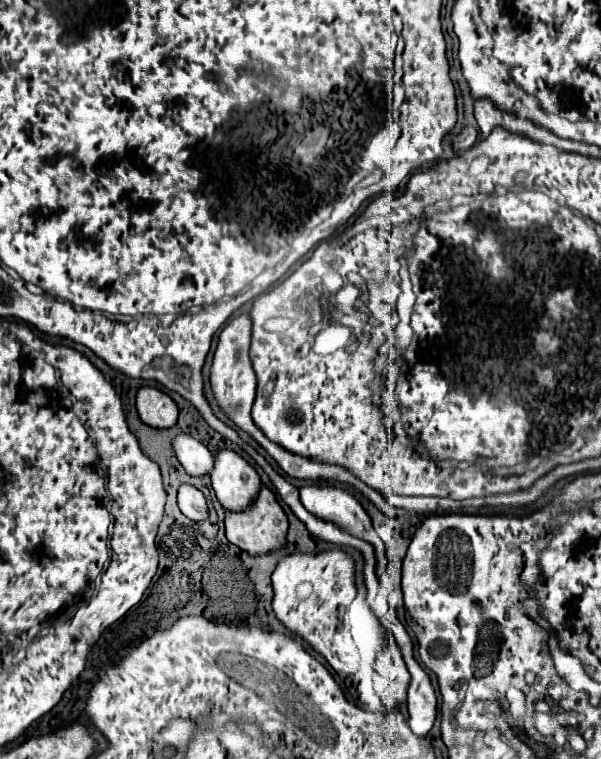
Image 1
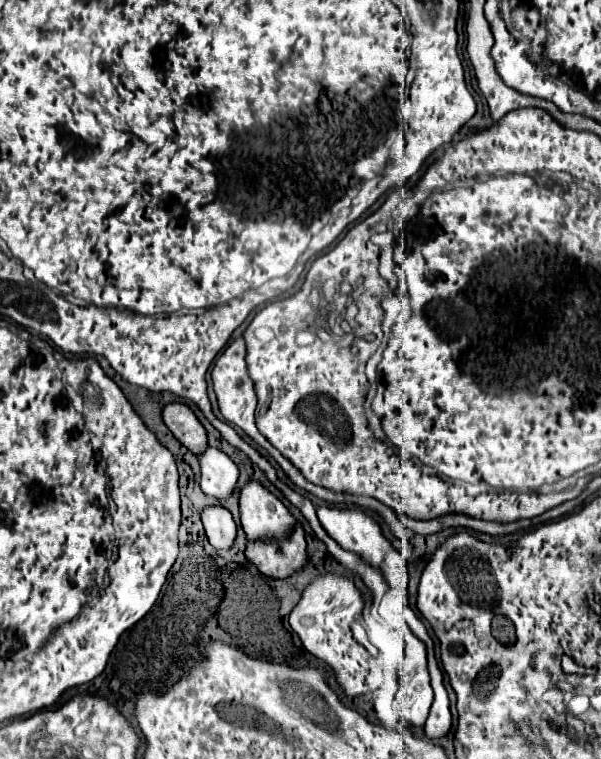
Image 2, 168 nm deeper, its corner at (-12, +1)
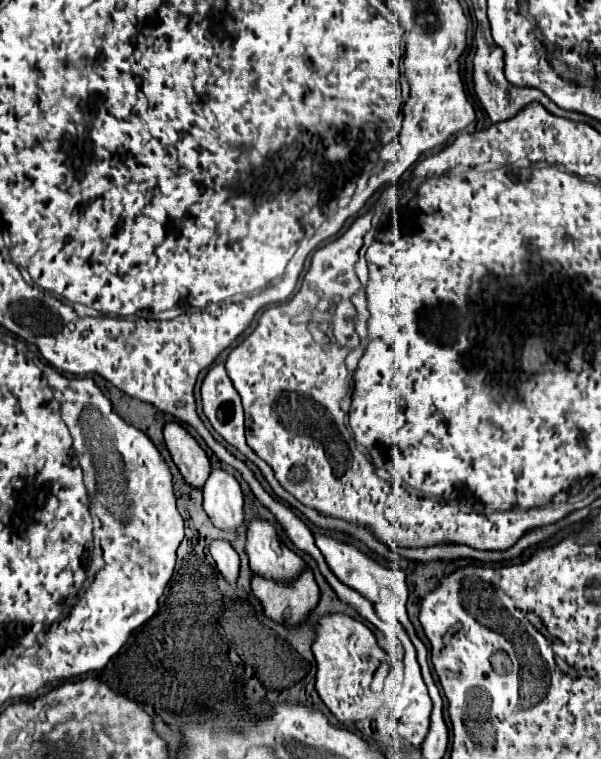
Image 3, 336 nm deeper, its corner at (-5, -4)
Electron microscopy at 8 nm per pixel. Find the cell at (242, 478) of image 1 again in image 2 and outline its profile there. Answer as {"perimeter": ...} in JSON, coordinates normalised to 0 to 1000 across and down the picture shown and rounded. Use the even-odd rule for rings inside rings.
{"perimeter":[[[414,632],[398,643],[398,675],[414,711],[471,706],[491,690],[474,664],[428,632]]]}

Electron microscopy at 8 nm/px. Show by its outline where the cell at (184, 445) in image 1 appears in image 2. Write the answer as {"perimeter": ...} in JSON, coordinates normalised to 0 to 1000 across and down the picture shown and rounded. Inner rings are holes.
{"perimeter":[[[344,588],[331,598],[334,611],[334,646],[354,656],[378,656],[394,643],[398,619],[388,606],[361,590]]]}

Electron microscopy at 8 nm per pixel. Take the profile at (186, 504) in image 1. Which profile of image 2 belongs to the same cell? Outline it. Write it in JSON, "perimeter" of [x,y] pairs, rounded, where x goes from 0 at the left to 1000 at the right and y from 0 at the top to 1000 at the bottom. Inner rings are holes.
{"perimeter":[[[341,667],[334,672],[334,685],[341,693],[341,704],[344,704],[348,714],[354,717],[354,722],[361,722],[361,725],[384,722],[391,704],[394,704],[394,693],[391,693],[388,680],[378,669]]]}

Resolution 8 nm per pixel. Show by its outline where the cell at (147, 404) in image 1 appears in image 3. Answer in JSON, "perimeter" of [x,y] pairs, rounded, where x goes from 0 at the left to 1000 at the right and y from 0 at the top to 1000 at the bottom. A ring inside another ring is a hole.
{"perimeter":[[[280,557],[273,563],[273,584],[309,639],[336,644],[349,626],[349,605],[326,578],[303,560]]]}

